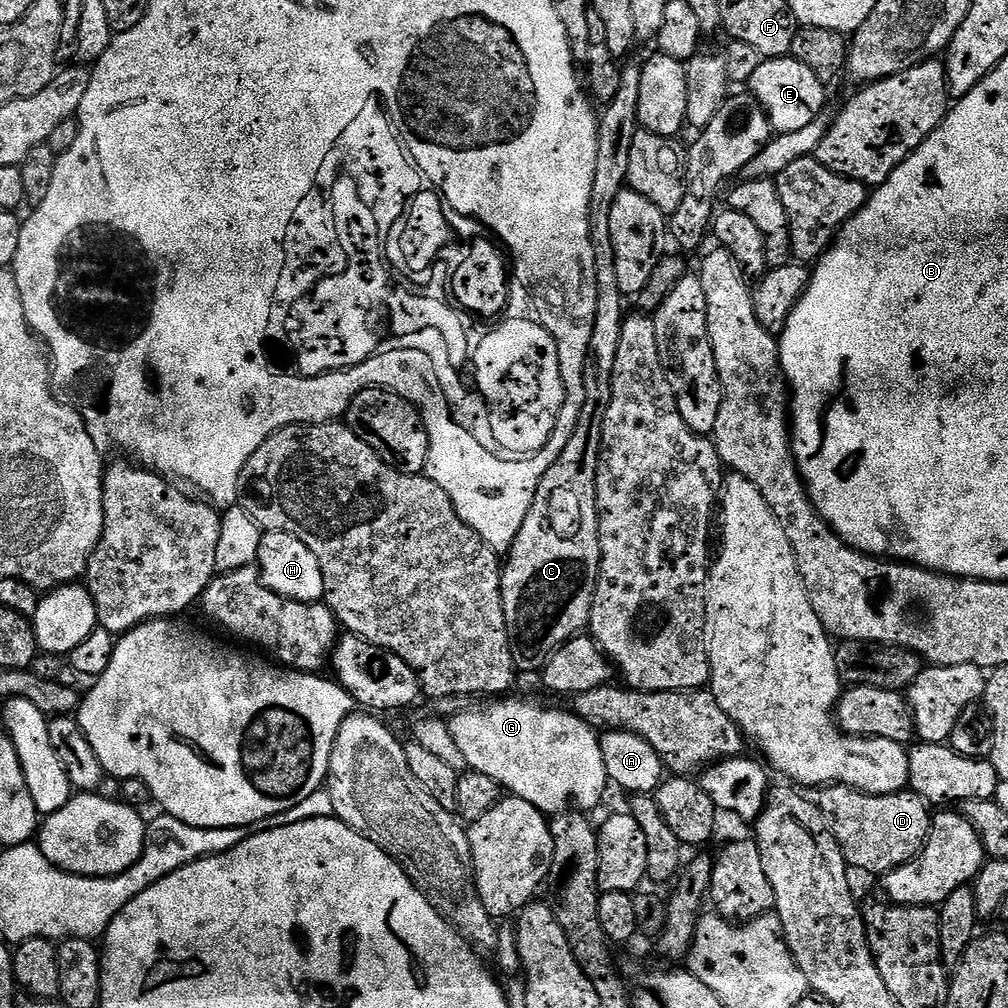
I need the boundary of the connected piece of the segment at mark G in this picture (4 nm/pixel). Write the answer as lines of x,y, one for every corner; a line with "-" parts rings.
512,698
485,703
488,704
485,708
469,707
447,721
450,734
454,736
458,749
462,750
468,768
494,778
505,793
524,799
545,814
567,812
571,808
589,810
598,807
604,791
610,788
610,781
606,774
606,762
602,762
597,729
571,710
563,712
560,708
543,708
528,700
508,699

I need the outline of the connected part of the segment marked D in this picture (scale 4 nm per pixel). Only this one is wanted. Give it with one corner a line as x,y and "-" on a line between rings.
830,784
819,789
818,803
845,860
864,872
883,874
910,862
924,849
932,825
929,805
911,790
869,794
845,784

